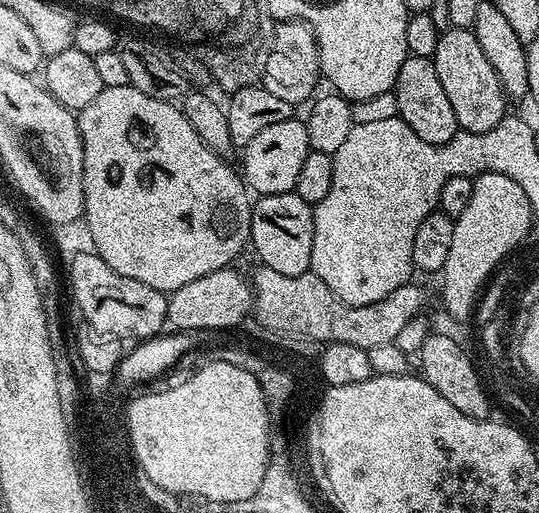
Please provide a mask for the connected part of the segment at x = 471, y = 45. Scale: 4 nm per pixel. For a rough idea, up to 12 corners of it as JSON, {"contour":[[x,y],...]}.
{"contour":[[446,29],[433,56],[466,133],[507,116],[495,67],[472,29]]}

